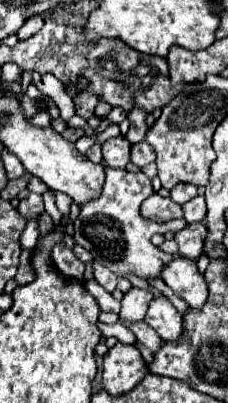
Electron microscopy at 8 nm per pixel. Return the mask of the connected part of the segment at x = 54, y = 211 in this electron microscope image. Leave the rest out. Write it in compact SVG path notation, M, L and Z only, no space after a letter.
M52 191L43 194L43 201L45 211L51 216L54 226L58 227L62 220L62 214L55 205L54 194Z

